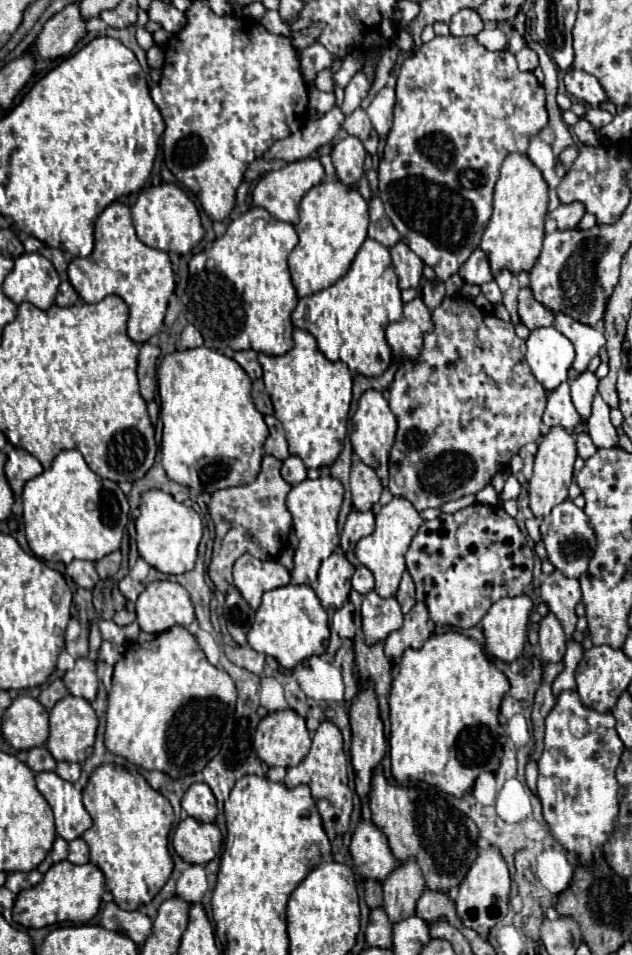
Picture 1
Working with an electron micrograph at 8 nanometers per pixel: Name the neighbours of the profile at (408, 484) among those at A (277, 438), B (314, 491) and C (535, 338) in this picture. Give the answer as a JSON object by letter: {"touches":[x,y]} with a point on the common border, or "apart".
{"A":"apart","B":"apart","C":{"touches":[531,370]}}

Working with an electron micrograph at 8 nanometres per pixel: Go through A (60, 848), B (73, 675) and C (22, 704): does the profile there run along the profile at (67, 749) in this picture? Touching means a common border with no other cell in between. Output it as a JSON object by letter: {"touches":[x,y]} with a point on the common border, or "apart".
{"A":"apart","B":{"touches":[80,696]},"C":{"touches":[48,727]}}

